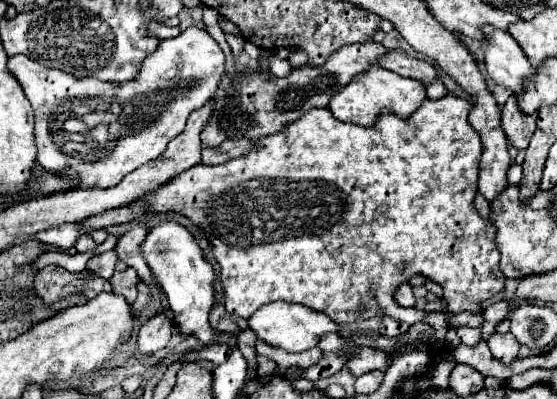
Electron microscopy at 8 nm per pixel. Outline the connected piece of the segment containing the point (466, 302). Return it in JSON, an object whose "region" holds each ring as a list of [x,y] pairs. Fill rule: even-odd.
{"region":[[[448,93],[436,101],[424,99],[424,103],[408,119],[400,119],[396,113],[384,111],[376,119],[376,123],[370,127],[350,125],[350,123],[346,125],[346,123],[334,119],[334,115],[328,109],[312,109],[312,111],[306,111],[294,123],[282,127],[278,133],[256,139],[254,141],[256,149],[250,151],[248,155],[238,157],[238,159],[230,159],[224,165],[216,165],[216,167],[202,165],[202,163],[194,165],[194,167],[186,169],[184,173],[176,175],[174,179],[170,179],[168,183],[164,183],[160,189],[144,193],[140,199],[136,199],[124,207],[116,207],[116,209],[110,209],[108,213],[104,211],[100,215],[86,219],[86,221],[80,221],[80,229],[84,233],[92,233],[96,229],[106,229],[112,225],[124,225],[124,223],[140,219],[144,215],[152,215],[152,213],[174,211],[174,213],[184,215],[186,219],[190,219],[200,229],[200,233],[210,241],[210,245],[216,247],[216,259],[220,265],[220,281],[224,285],[226,309],[238,317],[244,317],[244,319],[248,319],[258,307],[272,303],[272,301],[278,301],[278,299],[284,299],[290,303],[300,303],[300,305],[312,307],[314,311],[324,311],[336,323],[358,323],[364,319],[372,319],[376,315],[378,317],[388,315],[396,321],[404,321],[411,326],[422,321],[428,312],[398,305],[394,301],[394,291],[400,283],[408,281],[414,273],[420,273],[432,281],[438,281],[438,285],[444,289],[444,297],[448,301],[448,307],[454,313],[468,311],[472,315],[480,315],[482,313],[482,301],[500,293],[504,279],[502,279],[502,271],[498,269],[500,251],[496,249],[496,243],[494,243],[496,229],[488,221],[480,219],[480,213],[474,209],[474,197],[478,193],[478,163],[480,163],[480,155],[482,155],[482,143],[480,143],[480,135],[468,123],[468,111],[470,109],[472,109],[470,101]]]}

